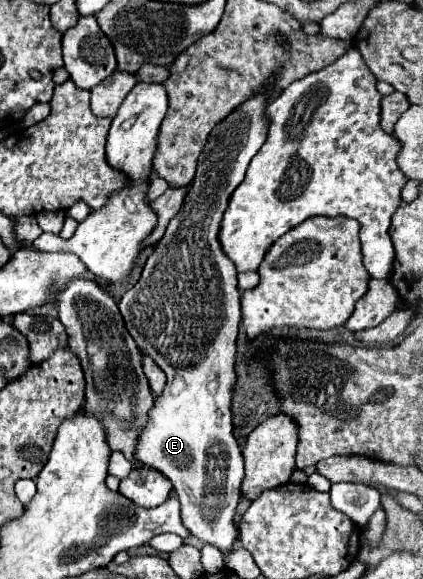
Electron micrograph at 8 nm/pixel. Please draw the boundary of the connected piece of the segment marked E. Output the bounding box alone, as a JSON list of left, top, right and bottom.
[118,77,274,551]

